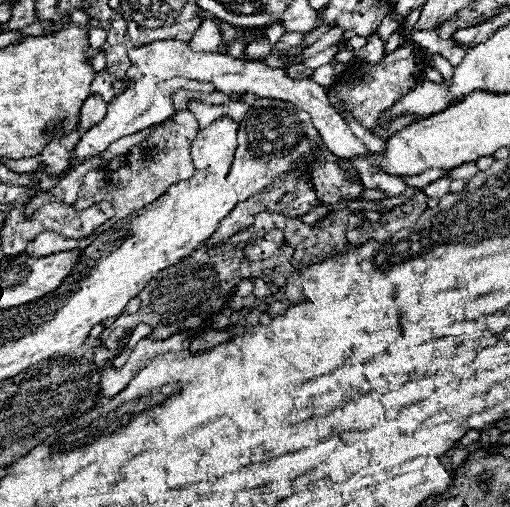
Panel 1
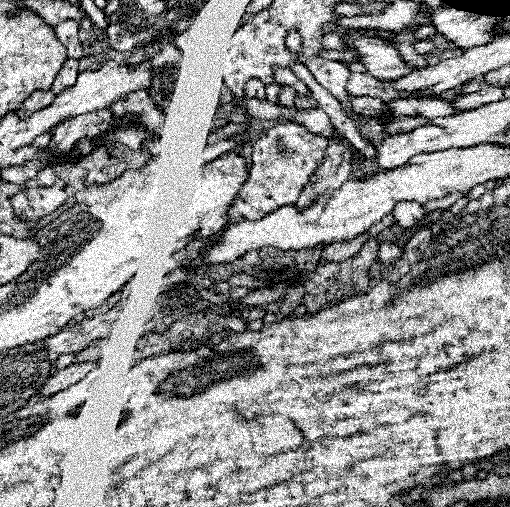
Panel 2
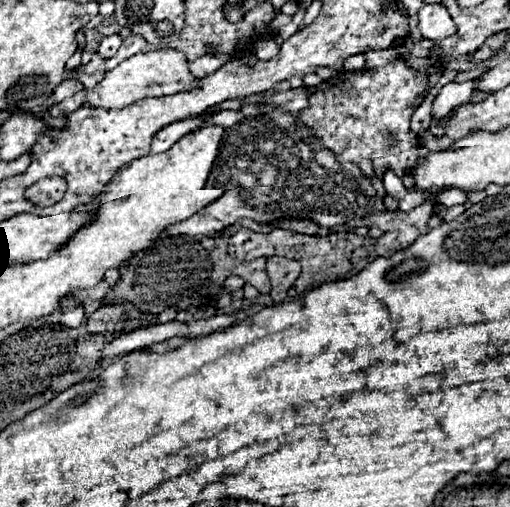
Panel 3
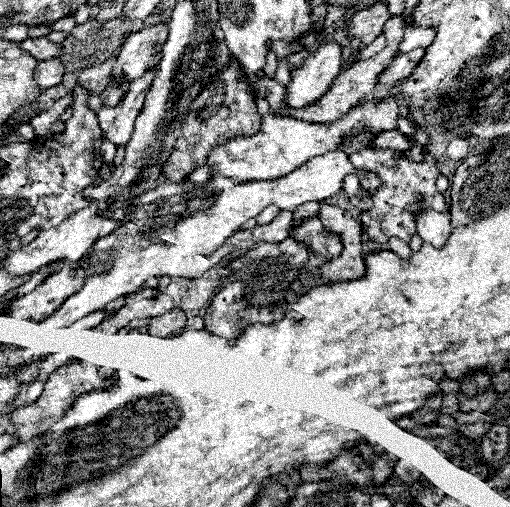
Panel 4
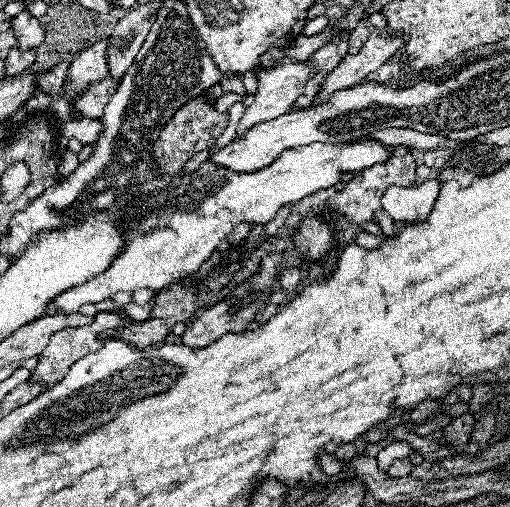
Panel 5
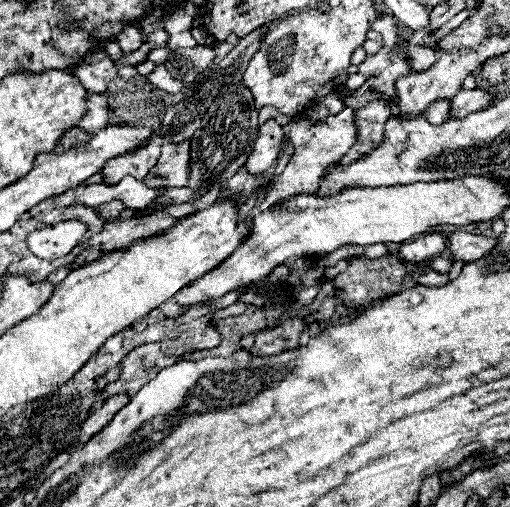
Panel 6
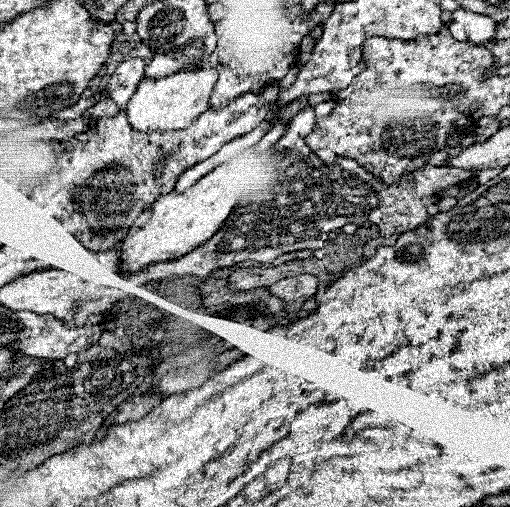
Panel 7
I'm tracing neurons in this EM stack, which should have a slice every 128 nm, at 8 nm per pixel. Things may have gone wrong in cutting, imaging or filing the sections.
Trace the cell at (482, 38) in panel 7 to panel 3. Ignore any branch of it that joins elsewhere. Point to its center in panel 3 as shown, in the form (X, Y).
(434, 22)

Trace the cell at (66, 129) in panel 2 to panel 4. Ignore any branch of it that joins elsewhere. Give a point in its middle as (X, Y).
(142, 51)

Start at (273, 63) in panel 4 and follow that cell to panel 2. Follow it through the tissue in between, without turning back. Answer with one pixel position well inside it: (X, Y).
(356, 207)

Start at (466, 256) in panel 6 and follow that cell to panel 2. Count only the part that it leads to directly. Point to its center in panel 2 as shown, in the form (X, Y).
(408, 215)

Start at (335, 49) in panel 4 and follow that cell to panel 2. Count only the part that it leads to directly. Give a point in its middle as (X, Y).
(283, 160)

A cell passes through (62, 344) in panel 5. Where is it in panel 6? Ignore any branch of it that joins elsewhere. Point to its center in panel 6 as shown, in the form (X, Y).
(143, 364)

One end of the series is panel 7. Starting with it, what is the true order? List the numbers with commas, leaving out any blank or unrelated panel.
7, 3, 1, 2, 6, 5, 4

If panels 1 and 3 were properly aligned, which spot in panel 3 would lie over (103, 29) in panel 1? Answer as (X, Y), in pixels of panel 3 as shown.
(83, 8)

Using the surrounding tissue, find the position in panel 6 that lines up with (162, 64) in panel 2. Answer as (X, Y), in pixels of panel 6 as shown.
(221, 114)

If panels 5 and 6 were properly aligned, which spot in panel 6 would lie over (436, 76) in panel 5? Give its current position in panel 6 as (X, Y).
(502, 111)

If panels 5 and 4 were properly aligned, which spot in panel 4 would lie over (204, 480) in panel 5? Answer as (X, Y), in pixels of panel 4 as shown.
(236, 506)

